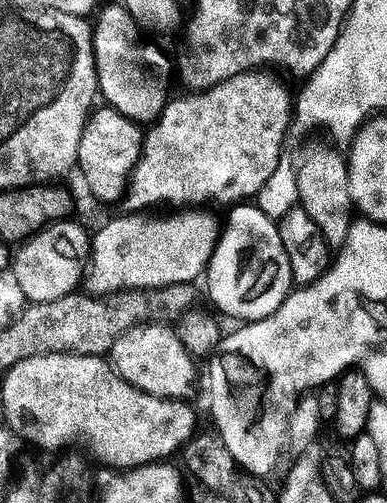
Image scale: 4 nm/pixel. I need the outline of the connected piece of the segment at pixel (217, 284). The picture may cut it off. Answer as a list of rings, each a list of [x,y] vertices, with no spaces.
[[[239,204],[230,211],[231,219],[222,227],[205,275],[216,308],[231,318],[240,318],[238,321],[243,324],[273,316],[293,289],[289,256],[276,219],[253,205]]]

